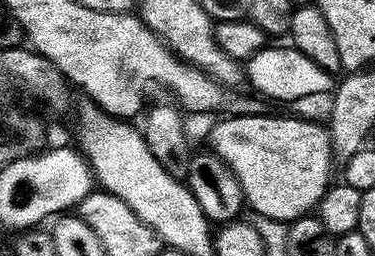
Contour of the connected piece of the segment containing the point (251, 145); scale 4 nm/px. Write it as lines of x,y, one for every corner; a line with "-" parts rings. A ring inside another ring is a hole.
229,115
209,133
208,148
231,167
243,187
246,206
269,221
292,223
312,214
331,184
329,172
334,172
329,131
324,124
304,121
301,117
265,117
266,115

